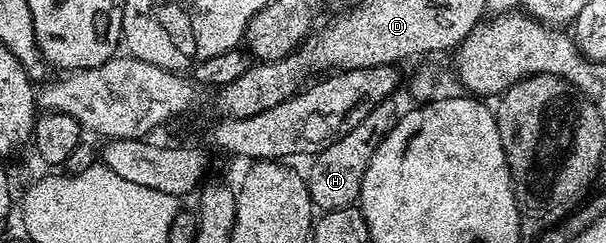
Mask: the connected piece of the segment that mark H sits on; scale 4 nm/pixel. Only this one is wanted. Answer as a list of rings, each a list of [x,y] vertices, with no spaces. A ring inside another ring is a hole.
[[[394,99],[383,100],[353,130],[346,132],[337,142],[331,143],[325,151],[314,157],[313,166],[309,174],[307,173],[306,181],[310,190],[311,203],[318,211],[352,207],[358,201],[365,170],[368,169],[377,146],[399,121],[401,110],[395,103]]]

